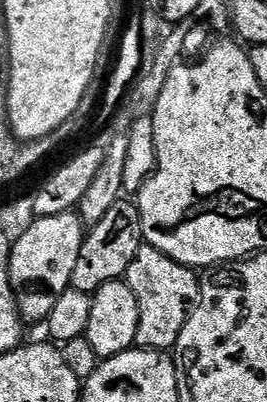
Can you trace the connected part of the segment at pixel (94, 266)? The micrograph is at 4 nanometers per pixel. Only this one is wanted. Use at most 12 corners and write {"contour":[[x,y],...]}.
{"contour":[[122,197],[88,228],[70,288],[92,296],[124,279],[142,245]]}

